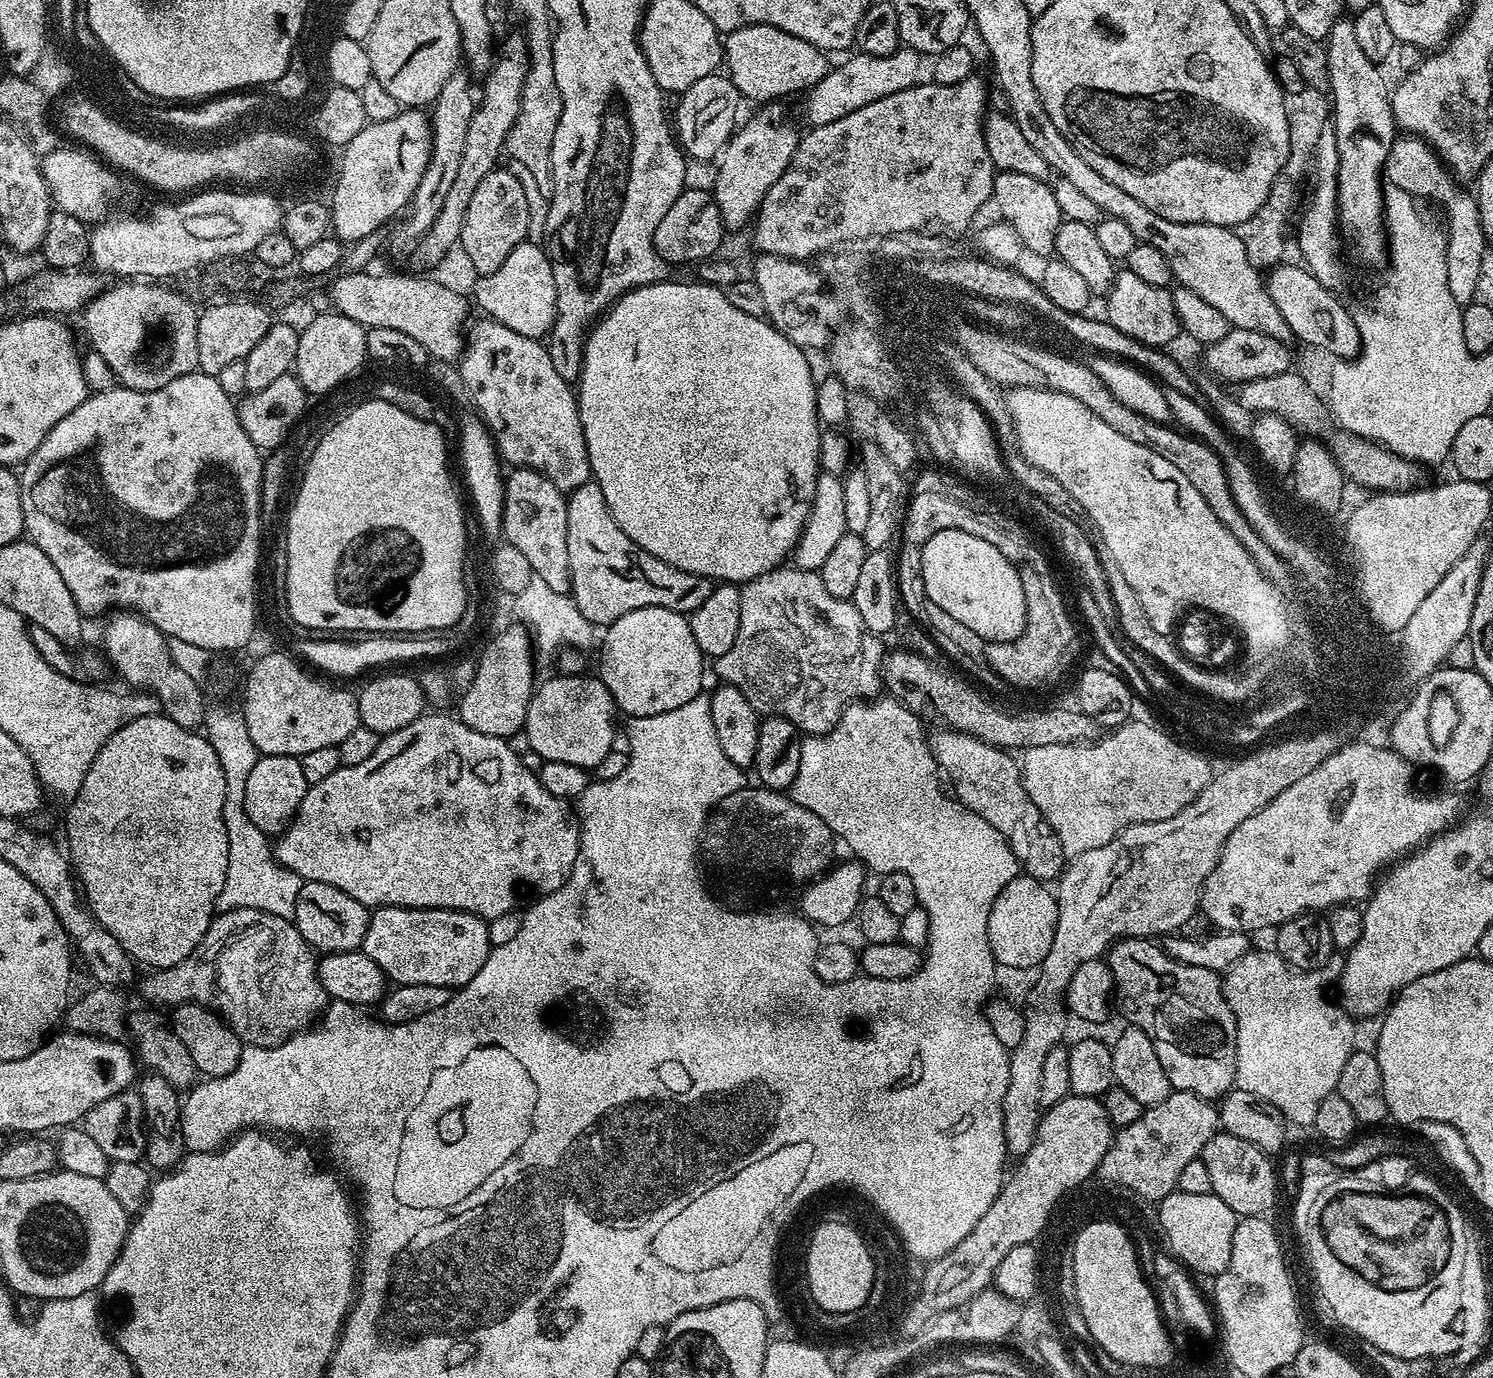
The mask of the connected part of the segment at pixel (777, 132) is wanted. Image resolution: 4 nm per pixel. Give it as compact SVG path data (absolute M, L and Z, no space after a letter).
M768 102L748 121L737 127L733 137L718 157L716 168L716 185L711 185L712 197L716 199L718 210L722 214L725 229L740 228L755 217L766 190L782 178L794 150L798 146L801 133L788 121L788 112L783 103Z

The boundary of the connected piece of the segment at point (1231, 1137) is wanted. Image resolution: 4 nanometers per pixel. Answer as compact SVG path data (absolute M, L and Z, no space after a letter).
M1218 1130L1214 1138L1206 1142L1198 1159L1206 1162L1206 1170L1210 1173L1211 1192L1218 1198L1222 1198L1222 1202L1226 1202L1226 1206L1230 1206L1230 1210L1234 1210L1237 1217L1264 1216L1267 1208L1275 1202L1276 1196L1278 1197L1278 1168L1273 1157L1267 1152L1258 1150L1254 1142L1246 1142L1246 1138L1238 1138L1234 1134Z

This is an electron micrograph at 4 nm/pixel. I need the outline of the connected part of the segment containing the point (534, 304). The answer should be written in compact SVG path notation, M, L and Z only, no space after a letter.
M525 242L510 250L510 258L490 274L480 276L476 284L476 304L485 317L510 326L517 334L540 340L547 337L556 321L554 270L543 247Z

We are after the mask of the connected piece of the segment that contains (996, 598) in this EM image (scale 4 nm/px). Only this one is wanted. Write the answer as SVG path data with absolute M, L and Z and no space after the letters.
M950 527L933 533L922 550L921 578L924 580L923 595L927 599L936 602L942 610L946 610L951 617L958 618L963 625L970 626L987 643L1008 643L1022 634L1027 620L1026 598L1017 565L1011 559L1003 557L997 547L982 538Z

